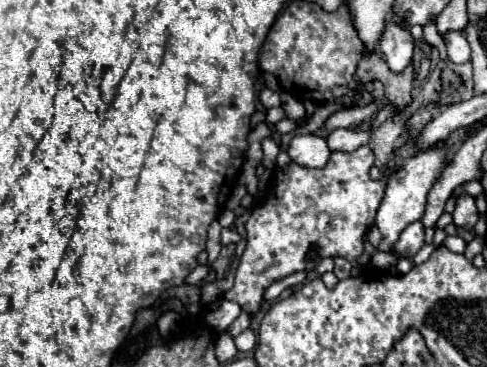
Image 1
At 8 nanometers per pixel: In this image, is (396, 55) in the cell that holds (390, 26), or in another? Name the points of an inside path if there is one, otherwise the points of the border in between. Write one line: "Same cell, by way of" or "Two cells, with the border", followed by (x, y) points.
Same cell, by way of (398, 39), (398, 53)

